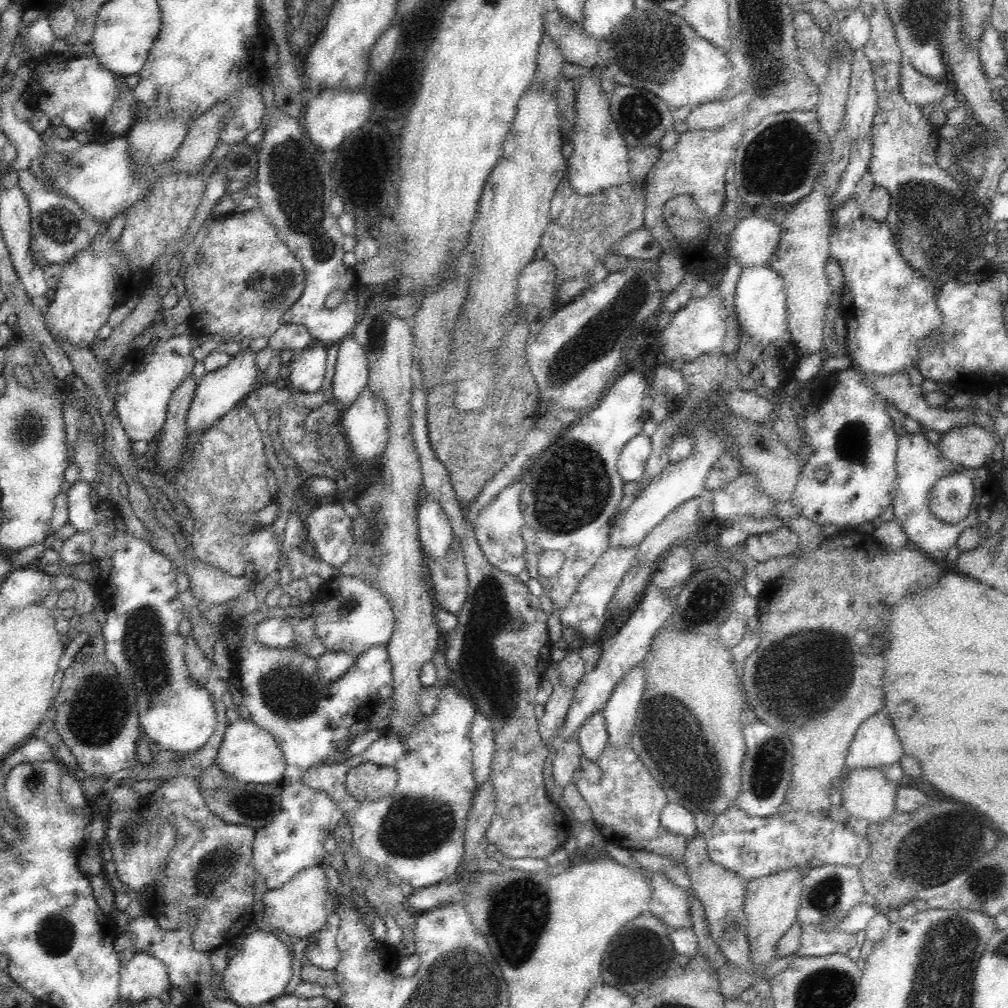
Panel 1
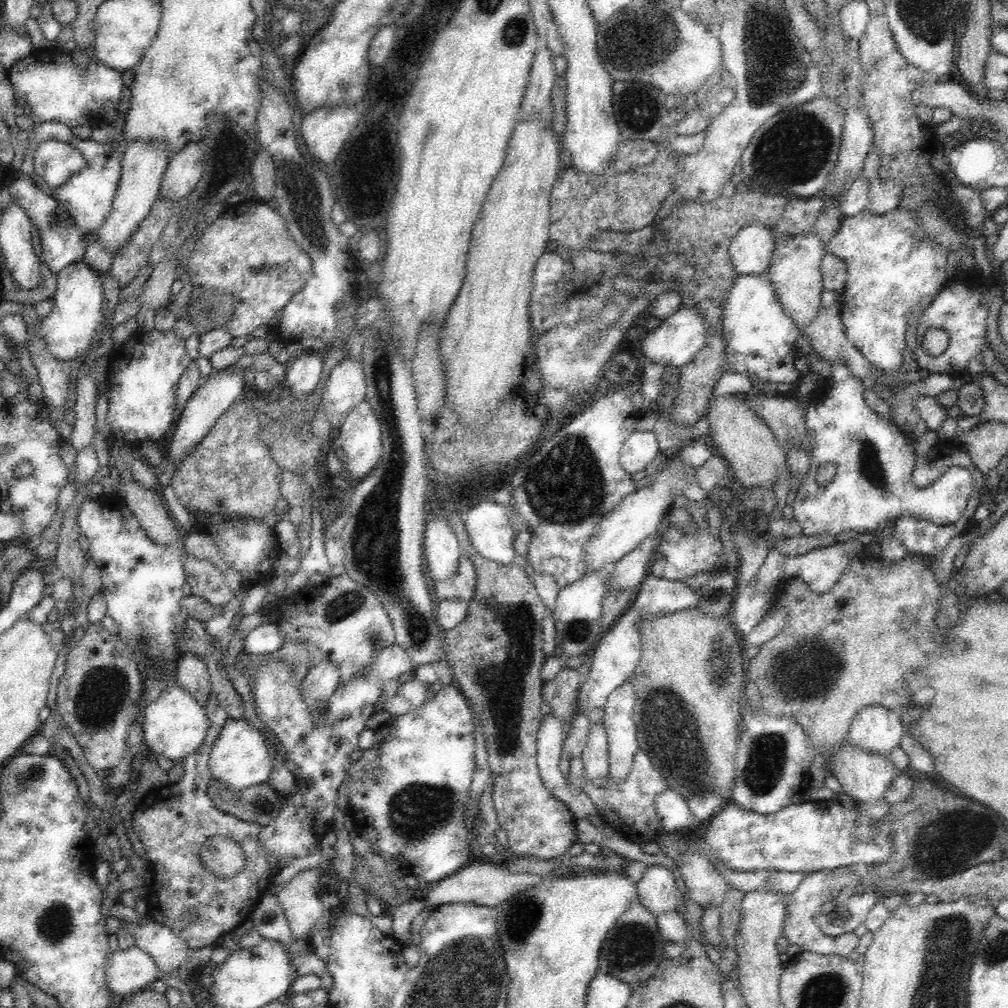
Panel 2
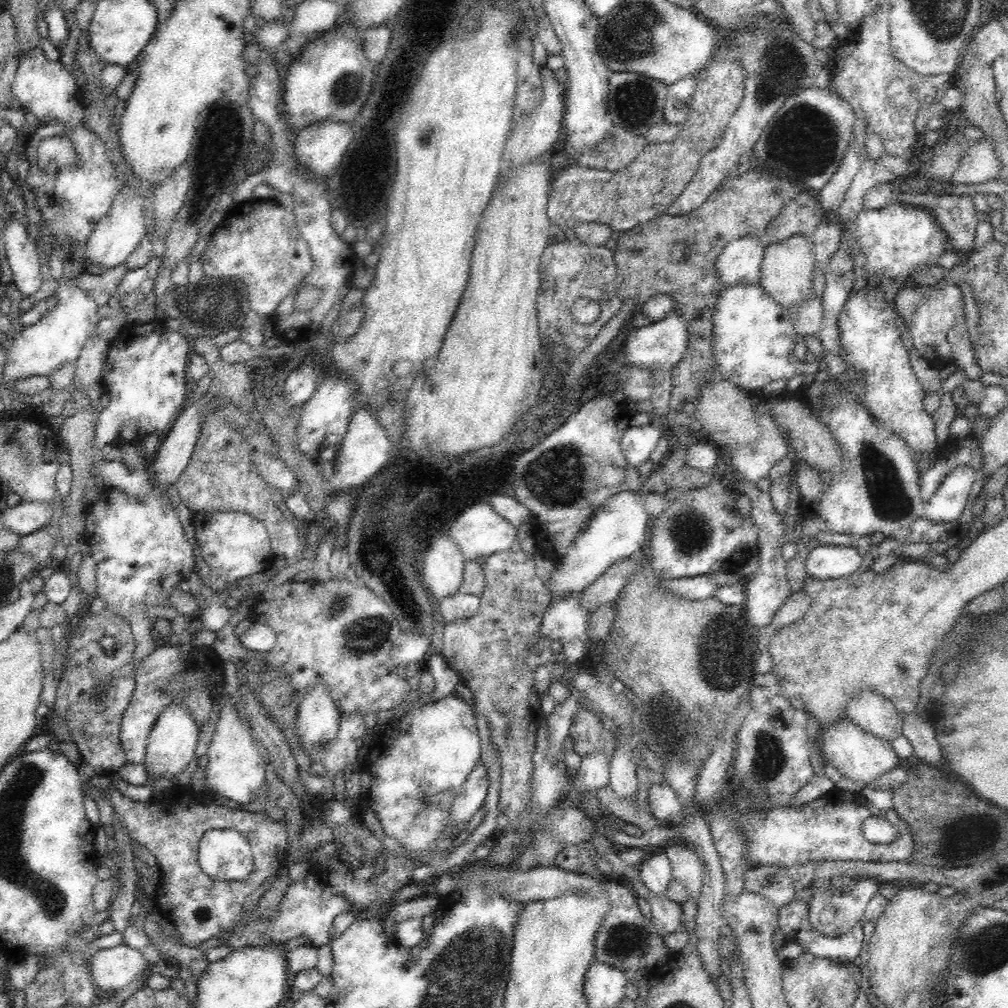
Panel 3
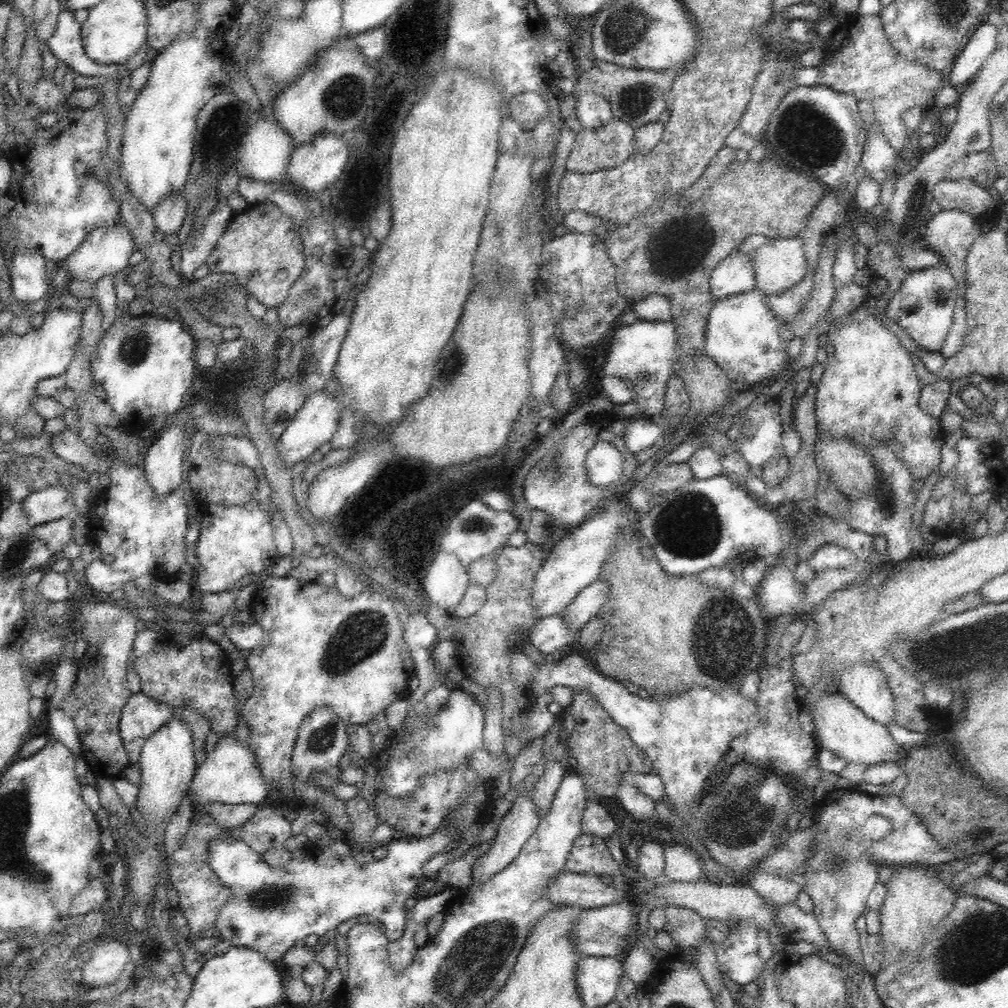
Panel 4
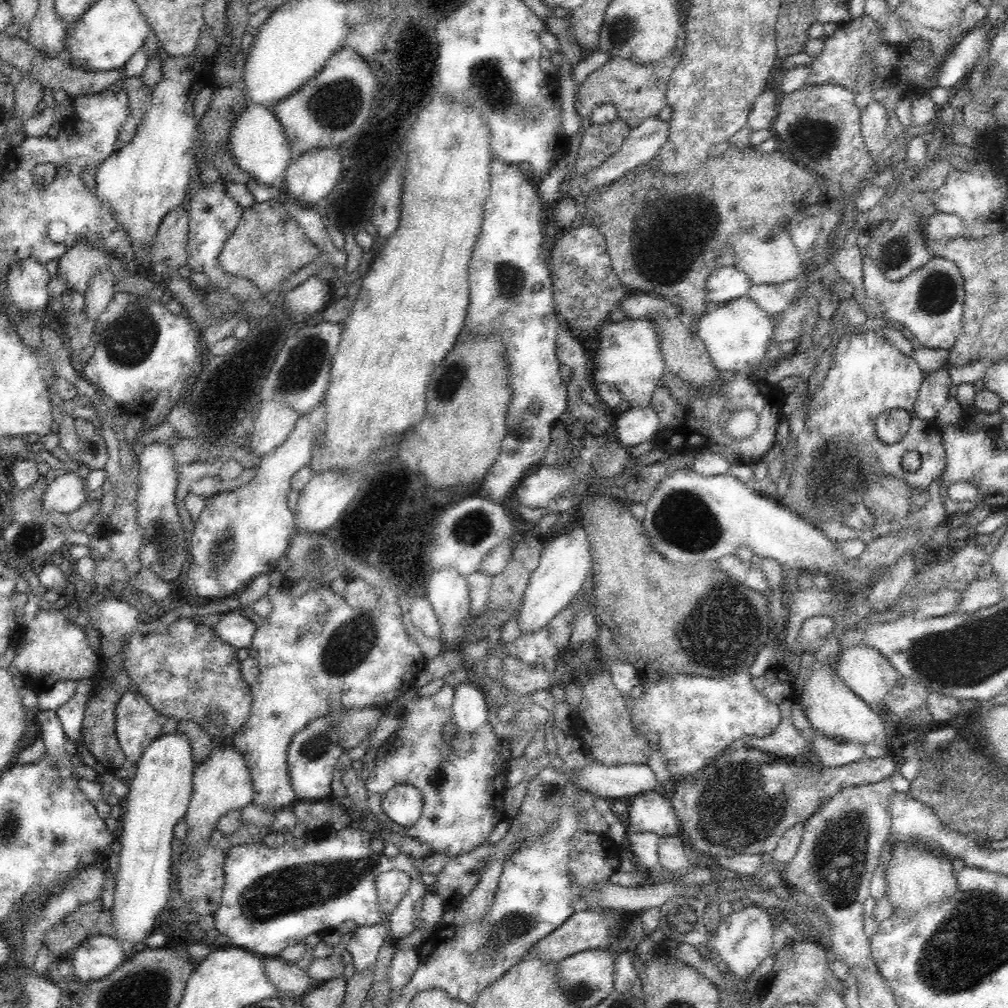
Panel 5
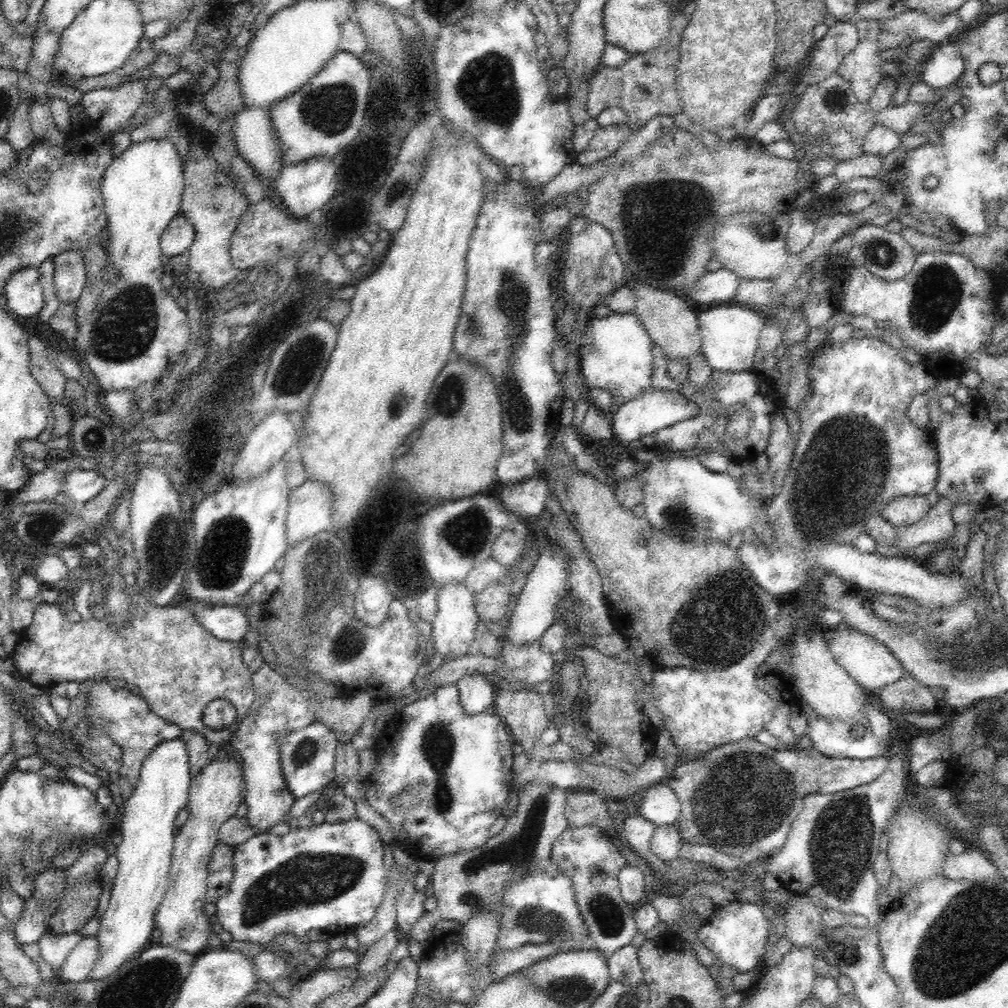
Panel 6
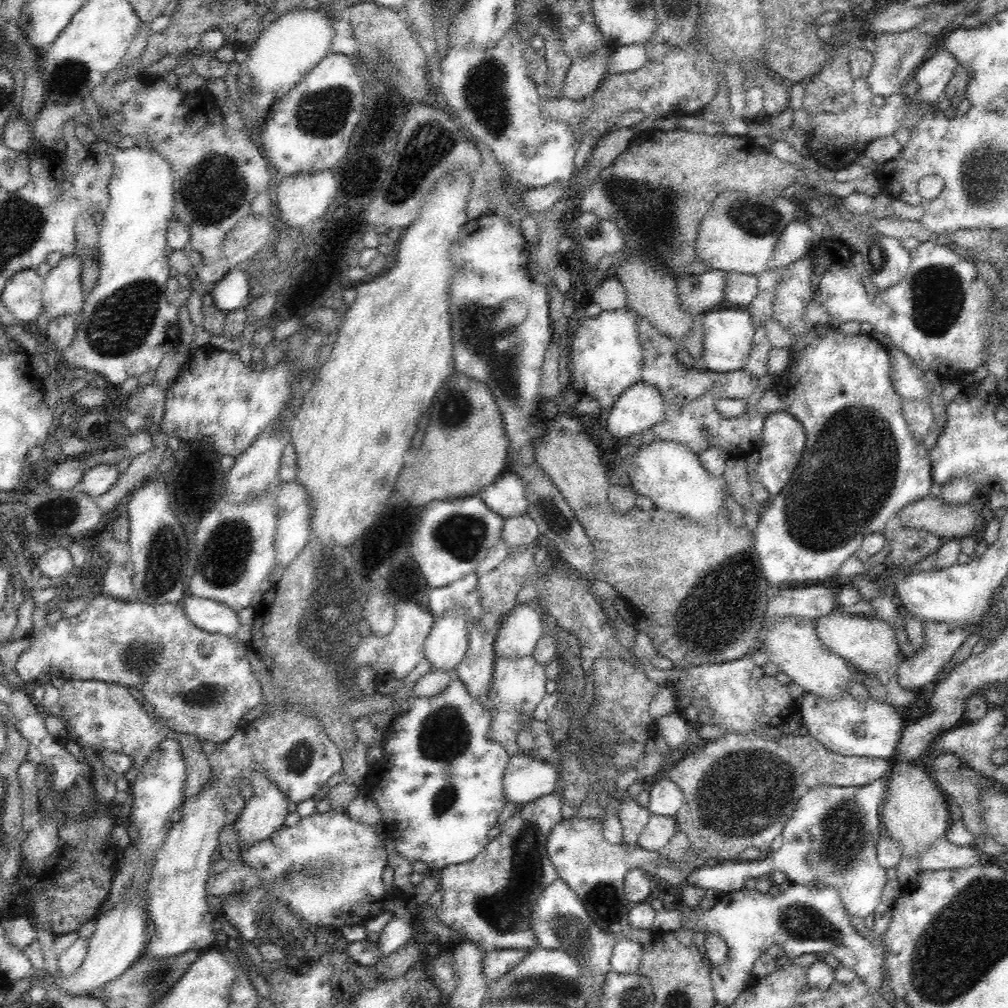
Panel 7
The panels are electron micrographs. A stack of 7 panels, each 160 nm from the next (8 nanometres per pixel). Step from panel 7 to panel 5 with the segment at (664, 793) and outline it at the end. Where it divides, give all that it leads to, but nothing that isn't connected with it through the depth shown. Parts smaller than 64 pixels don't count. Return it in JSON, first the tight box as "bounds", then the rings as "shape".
{"bounds":[624,788,678,837],"shape":[[[660,788],[637,794],[624,818],[629,832],[654,832],[659,837],[676,834],[678,832],[677,819],[672,803],[662,795]]]}

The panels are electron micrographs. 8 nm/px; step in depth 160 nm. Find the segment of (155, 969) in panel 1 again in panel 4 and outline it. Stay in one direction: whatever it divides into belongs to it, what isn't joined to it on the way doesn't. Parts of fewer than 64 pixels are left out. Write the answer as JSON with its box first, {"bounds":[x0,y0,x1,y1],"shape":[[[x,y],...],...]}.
{"bounds":[82,939,130,987],"shape":[[[118,939],[108,940],[108,942],[100,940],[92,947],[92,951],[87,950],[82,957],[82,960],[85,961],[85,965],[82,967],[82,984],[106,987],[106,984],[114,982],[114,978],[124,970],[124,966],[130,958],[128,942]]]}

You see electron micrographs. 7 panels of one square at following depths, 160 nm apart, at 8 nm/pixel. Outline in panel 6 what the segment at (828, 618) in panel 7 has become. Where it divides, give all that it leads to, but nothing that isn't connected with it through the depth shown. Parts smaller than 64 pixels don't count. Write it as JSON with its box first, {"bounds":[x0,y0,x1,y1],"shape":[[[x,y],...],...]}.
{"bounds":[824,622,905,694],"shape":[[[844,622],[838,626],[824,628],[824,639],[828,643],[828,649],[830,649],[834,660],[860,687],[864,688],[867,694],[876,693],[884,686],[902,679],[905,675],[901,662],[885,644]]]}

